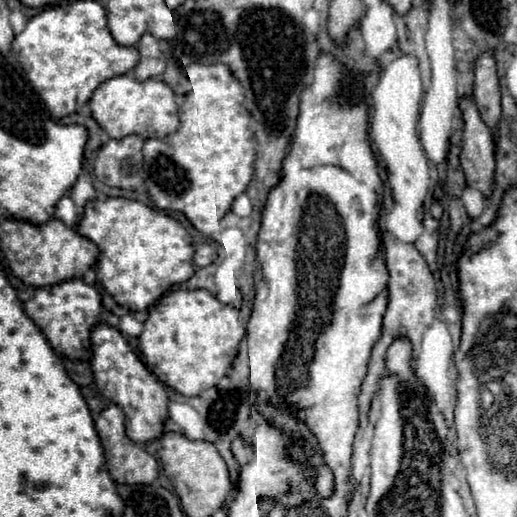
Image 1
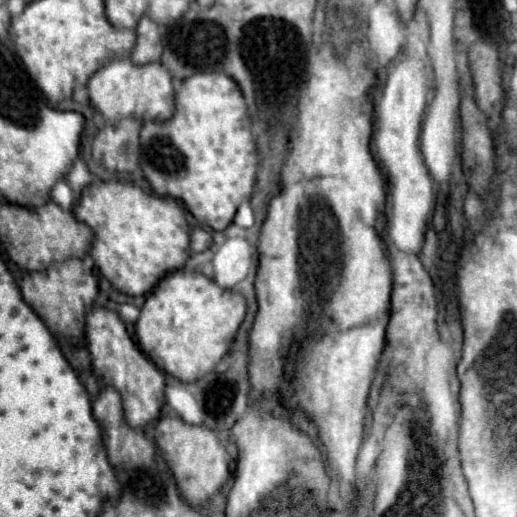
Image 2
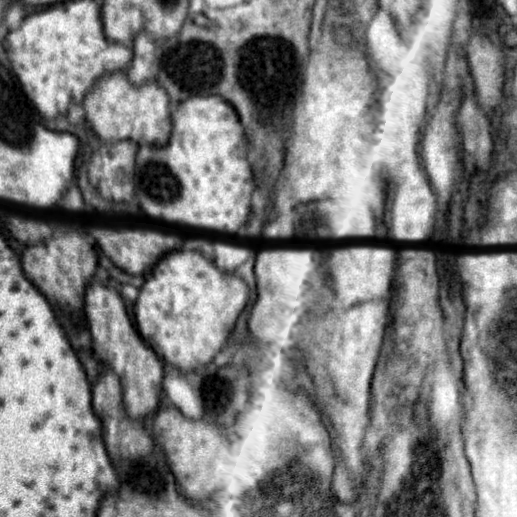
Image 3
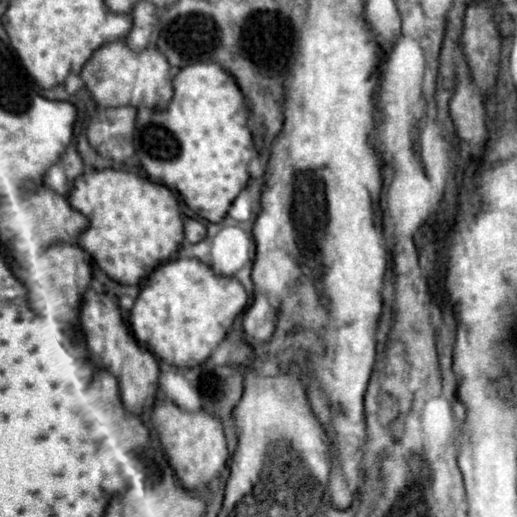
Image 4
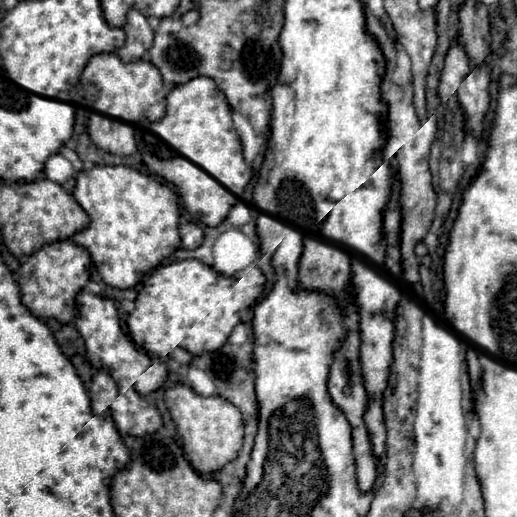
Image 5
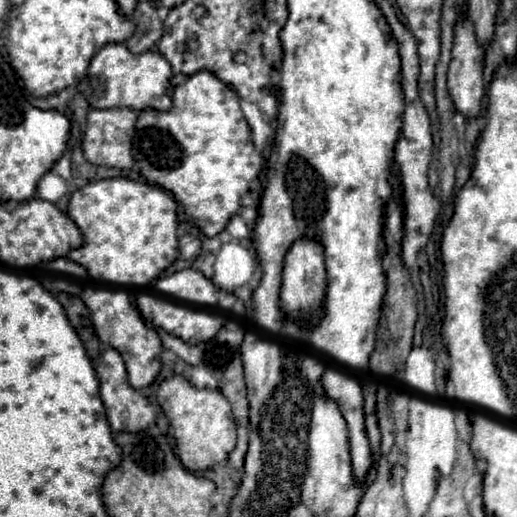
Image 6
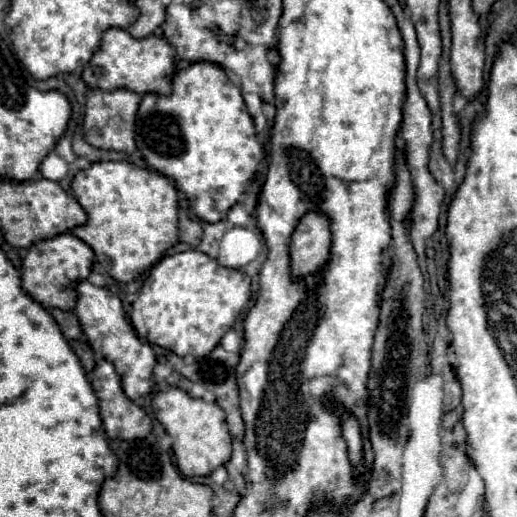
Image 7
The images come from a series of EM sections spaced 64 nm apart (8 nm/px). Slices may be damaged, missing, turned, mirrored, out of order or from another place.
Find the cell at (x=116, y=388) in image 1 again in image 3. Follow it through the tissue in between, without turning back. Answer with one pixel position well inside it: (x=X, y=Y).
(x=115, y=342)

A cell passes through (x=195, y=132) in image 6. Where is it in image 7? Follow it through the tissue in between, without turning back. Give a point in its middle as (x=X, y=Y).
(x=202, y=136)

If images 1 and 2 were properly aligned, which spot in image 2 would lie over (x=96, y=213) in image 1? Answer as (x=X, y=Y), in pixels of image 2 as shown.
(x=93, y=201)

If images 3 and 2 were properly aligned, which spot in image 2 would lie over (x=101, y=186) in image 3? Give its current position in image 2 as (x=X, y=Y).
(x=105, y=157)

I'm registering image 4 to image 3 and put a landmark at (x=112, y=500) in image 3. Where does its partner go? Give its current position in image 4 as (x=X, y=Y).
(x=117, y=507)

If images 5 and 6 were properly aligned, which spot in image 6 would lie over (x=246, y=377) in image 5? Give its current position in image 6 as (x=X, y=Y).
(x=240, y=373)

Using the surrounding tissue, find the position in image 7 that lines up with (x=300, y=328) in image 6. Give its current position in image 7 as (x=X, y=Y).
(x=307, y=304)

